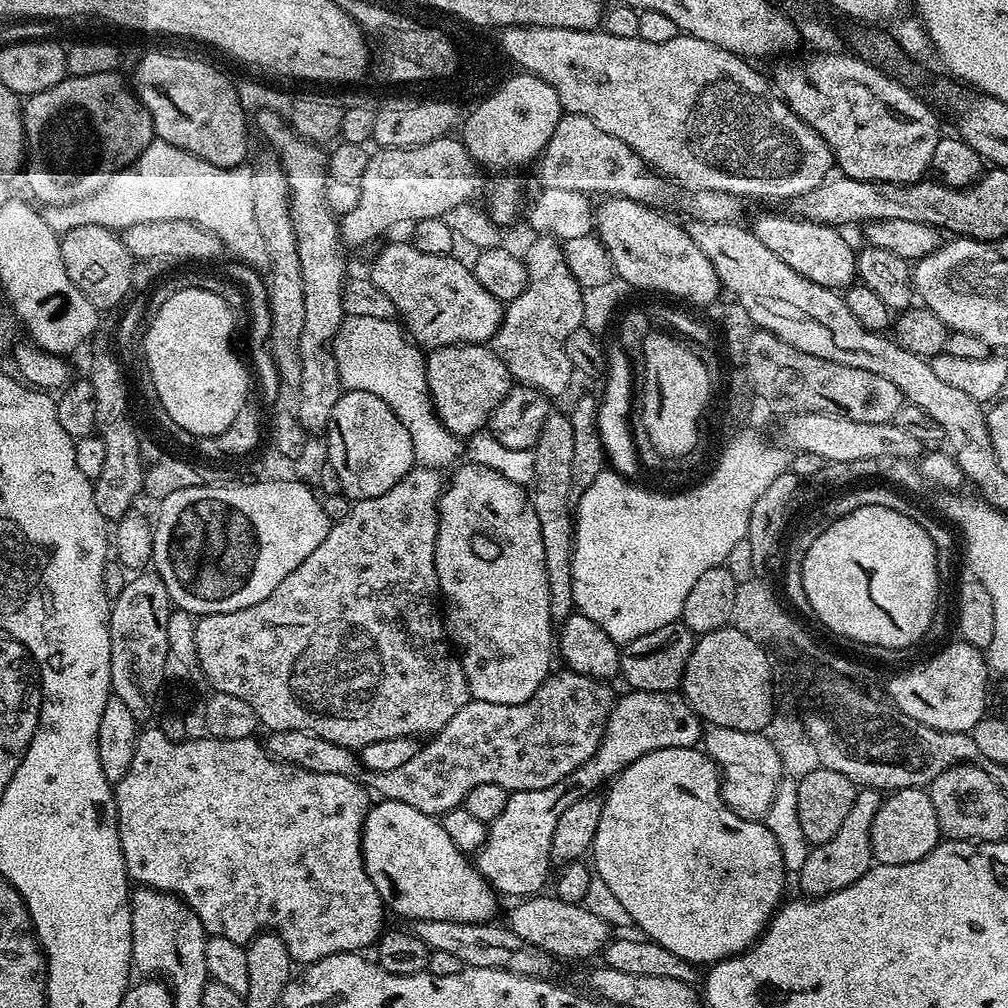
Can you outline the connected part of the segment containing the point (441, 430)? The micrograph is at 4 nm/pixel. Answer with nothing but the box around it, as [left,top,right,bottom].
[332,316,461,470]

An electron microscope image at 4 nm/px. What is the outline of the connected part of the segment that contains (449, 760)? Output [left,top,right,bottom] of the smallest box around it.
[266,670,614,818]

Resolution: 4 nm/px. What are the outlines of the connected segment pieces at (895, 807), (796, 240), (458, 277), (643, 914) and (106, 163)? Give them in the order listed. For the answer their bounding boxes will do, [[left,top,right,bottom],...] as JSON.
[[872,787,941,864],[750,212,857,290],[370,242,505,350],[590,747,786,966],[22,71,154,206]]

